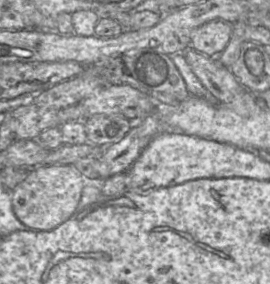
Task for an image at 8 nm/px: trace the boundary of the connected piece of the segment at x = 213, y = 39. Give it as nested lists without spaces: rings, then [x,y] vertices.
[[[213,20],[193,31],[191,47],[208,57],[219,56],[228,45],[233,26],[222,20]]]

